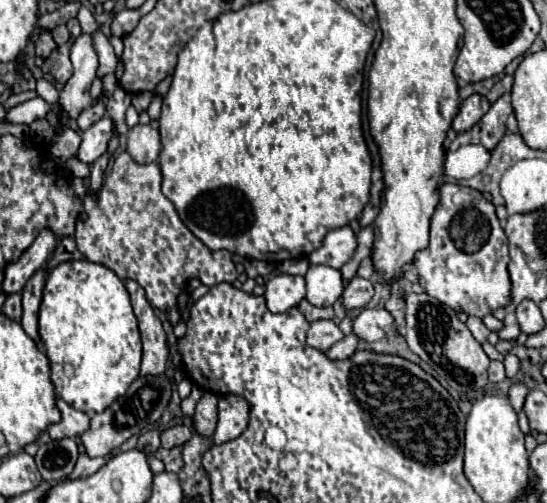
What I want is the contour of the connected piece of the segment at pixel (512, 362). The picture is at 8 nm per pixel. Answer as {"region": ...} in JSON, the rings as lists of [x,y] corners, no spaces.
{"region":[[[507,354],[504,358],[504,367],[507,378],[512,379],[520,371],[520,361],[513,354]]]}

